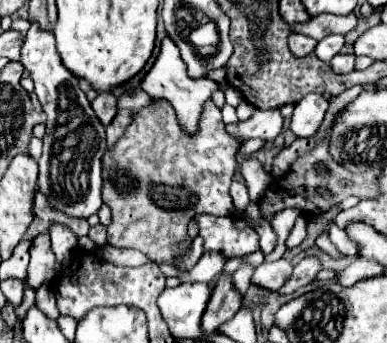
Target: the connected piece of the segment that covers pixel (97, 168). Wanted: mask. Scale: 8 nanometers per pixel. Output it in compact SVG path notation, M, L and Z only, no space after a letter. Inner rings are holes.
M31 21L25 43L21 47L21 63L31 73L35 93L47 115L47 133L43 137L43 155L39 159L39 191L49 195L53 207L75 215L89 217L101 207L101 157L107 151L105 127L97 121L85 93L79 89L79 79L65 69L51 31L45 31Z

